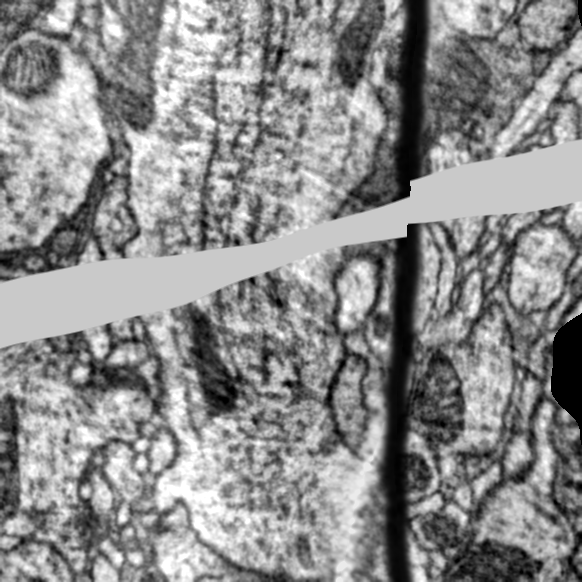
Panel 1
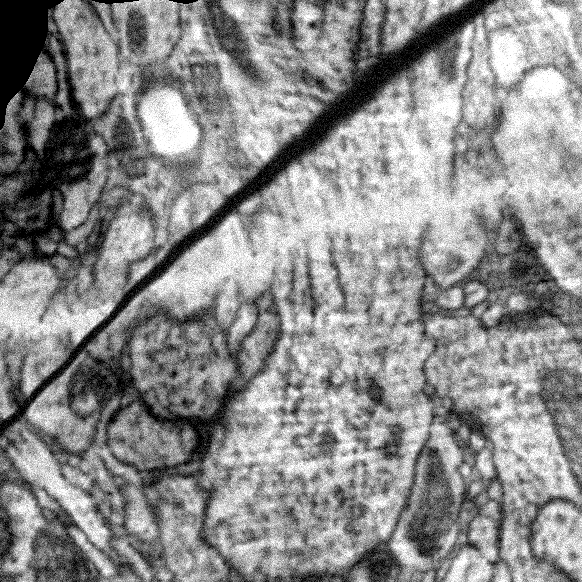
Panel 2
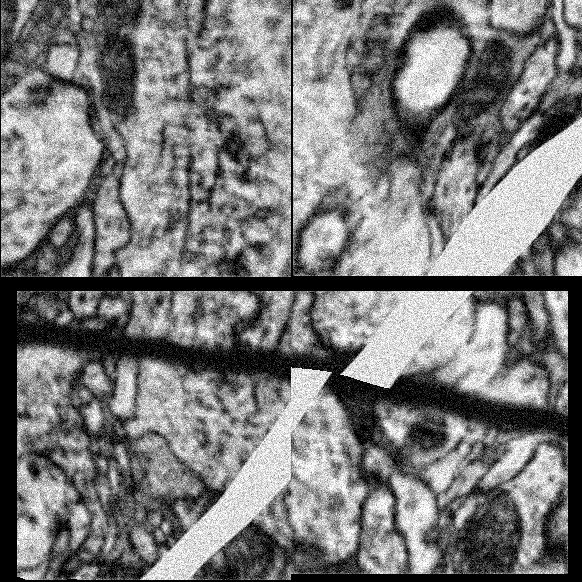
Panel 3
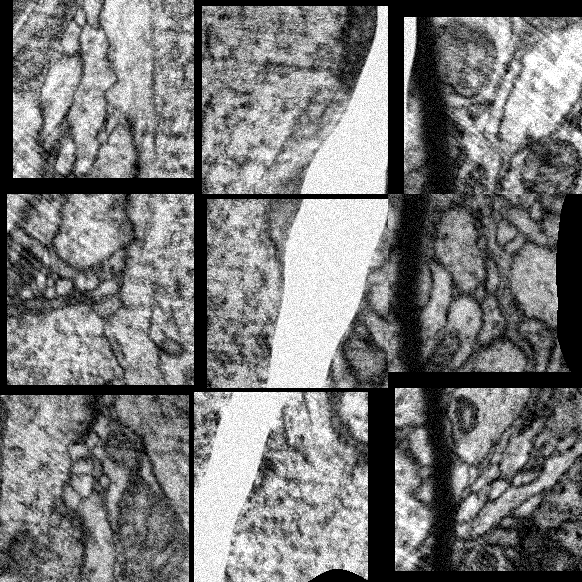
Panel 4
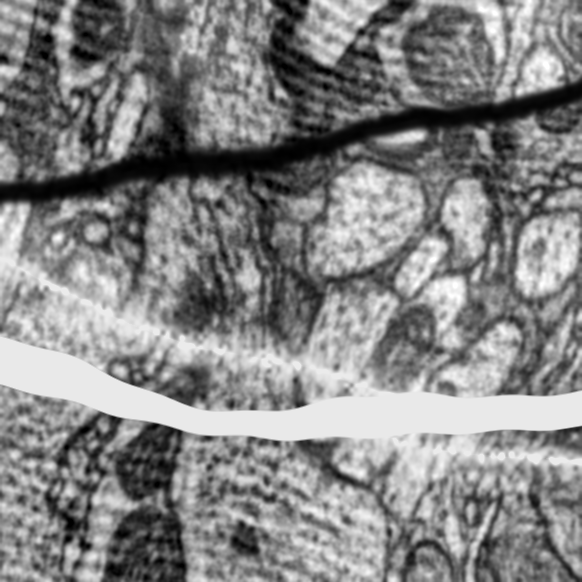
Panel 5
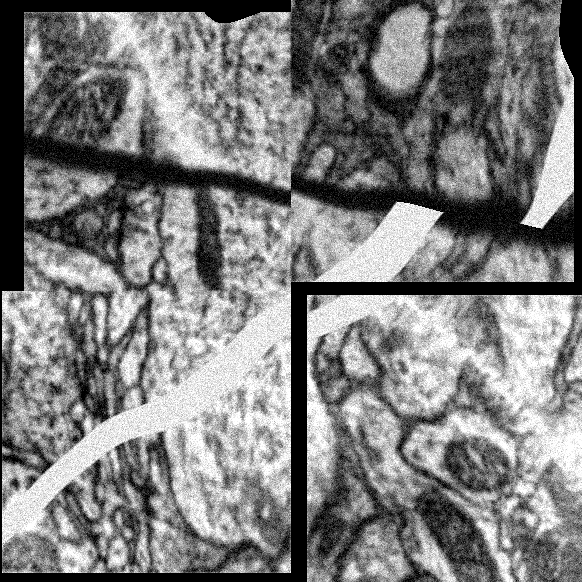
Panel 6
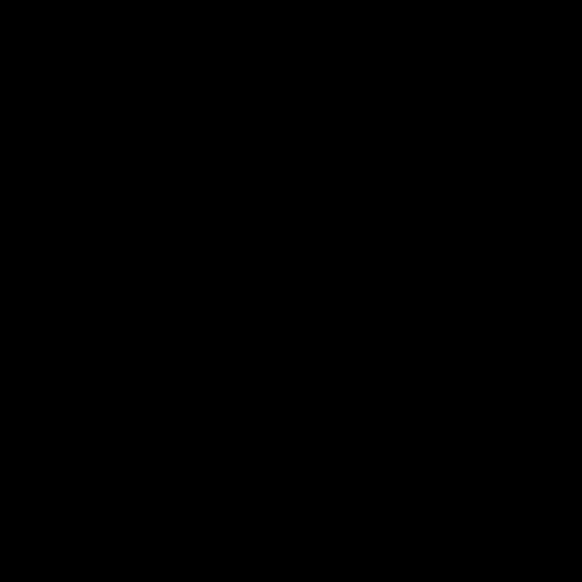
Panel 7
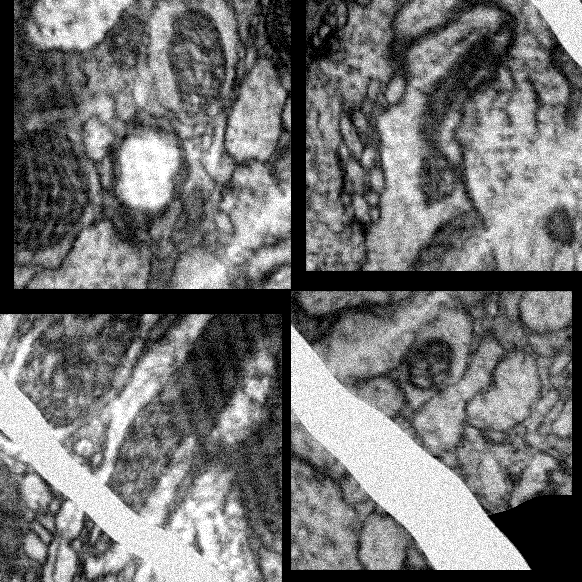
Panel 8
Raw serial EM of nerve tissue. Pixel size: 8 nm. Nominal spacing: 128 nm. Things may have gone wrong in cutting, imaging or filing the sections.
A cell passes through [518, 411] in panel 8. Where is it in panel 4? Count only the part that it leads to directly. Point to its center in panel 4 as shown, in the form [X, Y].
[484, 405]

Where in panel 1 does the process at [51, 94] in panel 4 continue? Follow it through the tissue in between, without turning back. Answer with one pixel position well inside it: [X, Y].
[61, 17]

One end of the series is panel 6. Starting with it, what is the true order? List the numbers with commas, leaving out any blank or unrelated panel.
6, 1, 3, 2, 4, 5, 8

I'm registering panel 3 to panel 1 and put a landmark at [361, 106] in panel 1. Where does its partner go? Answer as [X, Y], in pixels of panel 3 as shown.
[323, 99]

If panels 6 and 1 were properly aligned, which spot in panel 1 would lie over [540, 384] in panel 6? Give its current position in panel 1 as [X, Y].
[490, 406]

